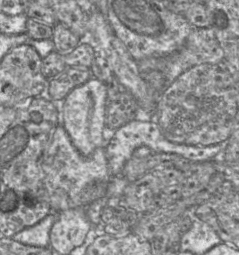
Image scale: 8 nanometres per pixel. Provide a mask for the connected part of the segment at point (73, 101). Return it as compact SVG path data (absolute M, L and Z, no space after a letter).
M94 77L71 90L62 101L62 125L75 148L83 156L89 156L96 148L103 147L107 104L107 86Z

